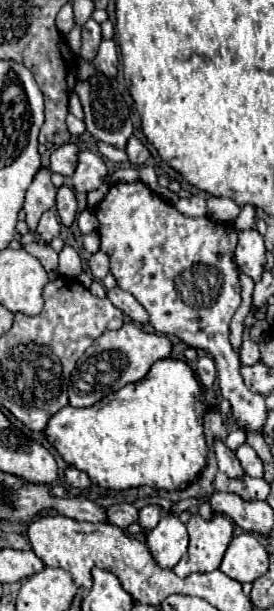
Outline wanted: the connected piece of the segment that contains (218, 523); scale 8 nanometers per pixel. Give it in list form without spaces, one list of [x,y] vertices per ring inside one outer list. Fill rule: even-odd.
[[[195,514],[187,522],[187,532],[187,556],[179,560],[173,572],[185,578],[194,572],[217,570],[233,538],[233,524],[223,514],[215,514],[211,520],[203,520],[199,514]]]

